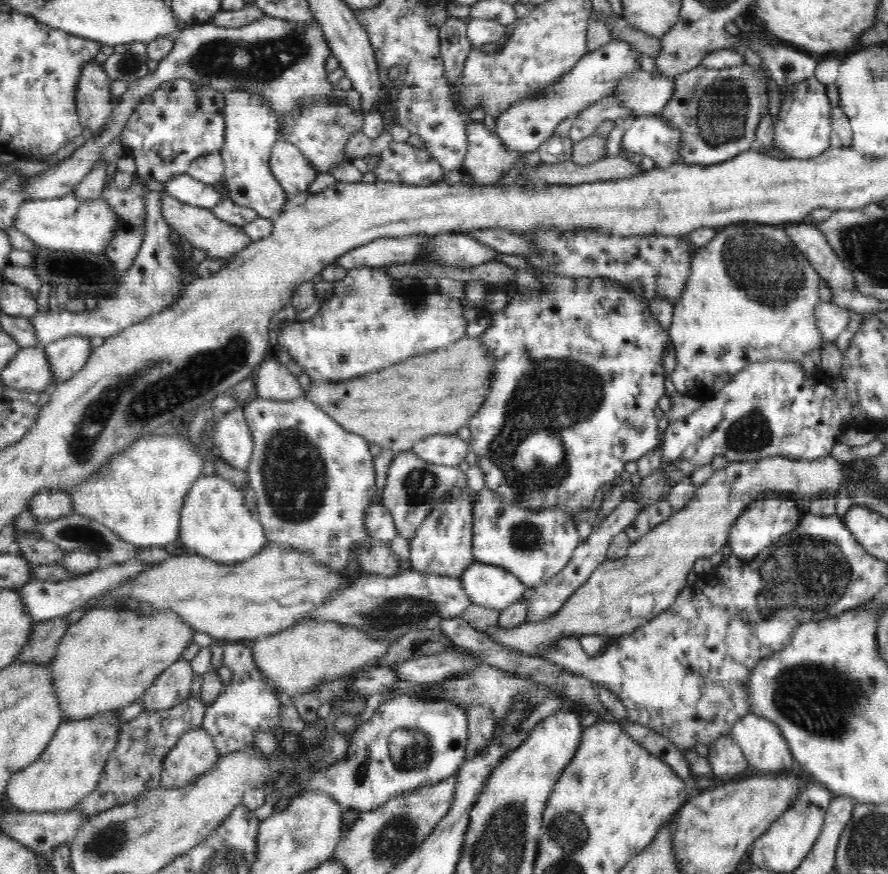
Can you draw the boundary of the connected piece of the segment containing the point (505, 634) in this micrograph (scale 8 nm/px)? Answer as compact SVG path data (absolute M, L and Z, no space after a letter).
M828 455L816 460L788 459L784 456L775 458L756 459L754 462L732 462L728 466L716 469L706 483L695 490L694 498L687 502L684 508L678 509L669 516L662 524L651 529L637 541L629 546L625 556L619 559L606 559L597 566L592 574L586 579L586 584L576 589L574 596L566 600L566 604L556 616L544 620L544 622L525 622L516 628L494 627L488 634L490 639L503 644L528 657L540 657L543 649L552 647L563 637L580 637L594 634L606 637L620 637L631 635L640 626L656 618L660 612L666 612L668 607L676 602L676 598L686 588L686 576L693 576L693 566L700 559L710 558L721 552L721 548L728 544L729 532L736 519L752 501L761 494L782 495L792 500L802 498L814 498L820 492L830 492L846 482L846 468L842 463Z

